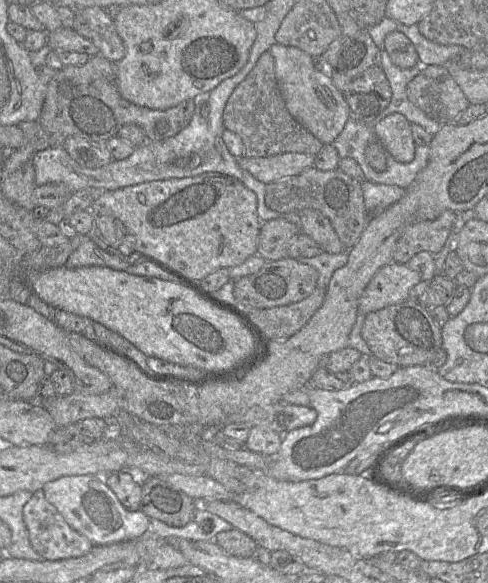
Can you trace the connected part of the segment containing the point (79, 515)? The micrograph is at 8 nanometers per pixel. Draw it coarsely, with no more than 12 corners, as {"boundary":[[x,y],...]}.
{"boundary":[[102,475],[46,483],[46,499],[94,545],[139,538],[128,510]]}

